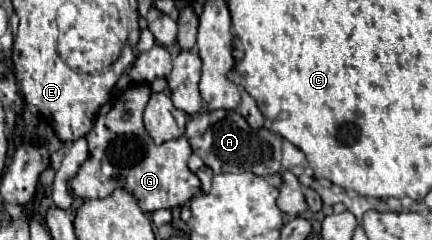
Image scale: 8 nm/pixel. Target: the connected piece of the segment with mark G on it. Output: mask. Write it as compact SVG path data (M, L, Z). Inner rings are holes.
M132 84L122 96L112 104L112 110L102 116L104 132L88 140L90 156L80 166L78 174L70 180L70 188L80 198L106 198L116 188L128 190L144 212L154 212L160 208L174 208L186 204L194 194L200 192L200 180L188 170L188 158L192 154L186 138L170 140L160 146L152 142L142 124L144 106L150 100L150 88L146 84ZM114 174L122 174L120 182L112 182Z

